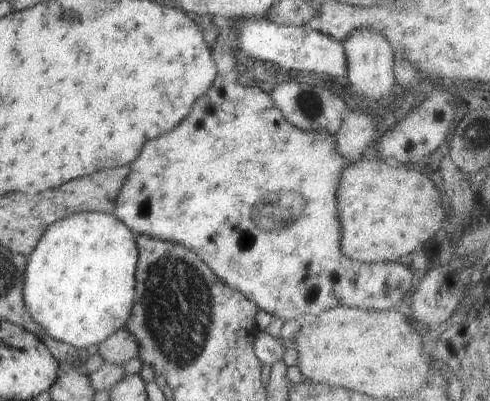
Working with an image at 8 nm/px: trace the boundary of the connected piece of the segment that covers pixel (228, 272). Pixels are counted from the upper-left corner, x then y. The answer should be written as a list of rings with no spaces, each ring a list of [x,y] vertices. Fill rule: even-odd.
[[[233,18],[233,19],[229,19],[229,20],[224,20],[224,21],[221,21],[221,20],[220,20],[220,19],[215,19],[215,20],[217,20],[217,24],[225,24],[225,26],[223,26],[223,28],[221,28],[221,26],[219,26],[219,30],[217,30],[217,32],[219,32],[219,34],[216,34],[216,36],[217,36],[217,38],[216,38],[216,45],[215,45],[215,46],[214,46],[214,49],[213,49],[213,50],[212,50],[212,55],[213,55],[213,58],[215,58],[215,60],[214,60],[214,61],[215,61],[215,64],[216,64],[216,67],[217,67],[217,74],[216,74],[216,77],[215,77],[215,80],[214,80],[214,81],[213,81],[213,84],[212,84],[212,87],[211,87],[211,88],[210,88],[210,89],[209,89],[209,90],[208,90],[208,91],[207,91],[207,94],[205,94],[205,96],[203,96],[203,98],[199,98],[199,102],[197,102],[197,104],[195,104],[195,110],[191,110],[191,114],[189,114],[189,116],[187,116],[187,118],[185,118],[185,120],[183,120],[183,122],[181,122],[181,124],[179,124],[179,126],[177,126],[177,128],[175,128],[175,130],[171,130],[171,132],[167,132],[167,134],[163,134],[163,136],[159,136],[159,138],[155,138],[155,140],[151,140],[151,142],[147,142],[147,144],[145,144],[145,146],[143,146],[143,150],[141,150],[141,154],[139,154],[139,158],[137,158],[137,160],[134,160],[134,161],[133,161],[133,162],[132,162],[132,163],[131,163],[131,172],[130,172],[130,173],[129,173],[129,174],[128,174],[128,177],[127,177],[127,178],[126,178],[126,181],[125,181],[125,182],[124,182],[124,185],[123,185],[123,188],[122,188],[122,189],[121,189],[121,190],[120,190],[120,193],[119,193],[119,194],[118,194],[118,197],[117,197],[117,198],[116,198],[116,201],[115,201],[115,210],[114,210],[114,215],[115,215],[115,216],[116,216],[116,217],[117,217],[117,218],[118,218],[118,219],[119,219],[119,220],[121,220],[121,222],[123,222],[123,224],[125,224],[125,226],[127,226],[127,228],[128,228],[128,229],[129,229],[129,230],[130,230],[130,231],[131,231],[131,232],[132,232],[132,233],[134,233],[134,234],[135,234],[135,235],[136,235],[136,234],[144,234],[144,235],[147,235],[147,236],[150,236],[150,237],[151,237],[151,238],[156,238],[156,239],[159,239],[159,240],[162,240],[162,241],[169,241],[169,242],[174,242],[174,243],[179,243],[179,244],[182,244],[182,245],[183,245],[183,246],[186,246],[186,247],[187,247],[187,248],[188,248],[188,249],[189,249],[189,250],[191,250],[191,252],[192,252],[192,253],[195,253],[195,254],[196,254],[196,255],[197,255],[197,256],[198,256],[198,257],[199,257],[199,258],[200,258],[200,259],[201,259],[201,260],[203,260],[203,262],[205,262],[205,264],[207,264],[207,266],[208,266],[208,267],[209,267],[209,268],[210,268],[210,269],[211,269],[211,270],[212,270],[212,271],[213,271],[213,272],[214,272],[214,273],[215,273],[215,276],[218,276],[218,277],[219,277],[219,278],[220,278],[220,279],[221,279],[221,280],[222,280],[222,281],[223,281],[223,282],[224,282],[224,283],[225,283],[225,286],[229,286],[229,288],[233,288],[233,290],[237,290],[237,292],[239,292],[239,294],[243,294],[243,298],[247,298],[247,300],[249,300],[249,302],[251,302],[251,303],[253,303],[253,304],[255,304],[255,306],[257,306],[257,308],[258,308],[258,309],[259,309],[259,310],[260,310],[260,309],[261,309],[261,310],[264,310],[264,311],[265,311],[265,312],[267,312],[267,313],[269,313],[269,314],[270,314],[270,315],[271,315],[271,316],[275,316],[275,317],[277,317],[277,318],[280,318],[280,319],[281,319],[281,320],[283,320],[283,321],[284,321],[284,322],[286,322],[286,321],[290,321],[290,320],[296,320],[296,321],[297,321],[297,320],[298,320],[298,321],[301,321],[301,319],[302,319],[302,318],[305,318],[305,317],[307,317],[307,316],[312,316],[312,315],[314,315],[314,316],[318,316],[318,315],[319,315],[319,314],[322,314],[322,313],[323,313],[323,312],[324,312],[324,311],[325,311],[325,310],[330,310],[330,309],[333,309],[333,308],[336,308],[336,307],[339,307],[339,306],[347,306],[347,307],[351,307],[351,308],[361,308],[361,310],[377,310],[377,311],[383,311],[383,310],[388,310],[388,309],[394,309],[394,308],[396,308],[396,309],[398,309],[398,307],[399,307],[399,306],[400,306],[400,305],[401,305],[401,302],[402,302],[402,301],[403,301],[403,299],[405,299],[405,298],[407,298],[407,297],[409,297],[409,296],[410,296],[410,294],[411,294],[411,293],[412,293],[412,291],[413,291],[413,290],[414,290],[414,289],[415,289],[415,284],[416,284],[416,280],[415,280],[415,279],[416,279],[416,278],[415,278],[415,277],[413,277],[413,275],[414,275],[414,274],[413,274],[413,271],[411,271],[411,268],[408,268],[408,267],[406,267],[406,266],[405,266],[405,265],[403,265],[403,263],[401,263],[401,262],[400,262],[400,261],[395,261],[395,262],[391,262],[391,261],[389,261],[389,262],[382,262],[382,263],[362,263],[362,262],[357,262],[357,261],[354,261],[354,260],[351,260],[351,259],[350,259],[350,258],[347,258],[347,255],[346,255],[346,254],[343,254],[343,251],[342,251],[342,244],[341,244],[341,241],[340,241],[340,240],[341,240],[341,233],[342,233],[342,224],[341,224],[341,223],[340,223],[340,220],[339,220],[339,205],[338,205],[338,188],[339,188],[339,183],[340,183],[340,181],[341,181],[341,180],[342,180],[342,174],[343,174],[343,171],[344,171],[344,170],[345,170],[345,169],[346,169],[346,164],[349,164],[349,163],[347,163],[347,162],[346,162],[346,158],[343,158],[343,155],[342,155],[342,154],[341,154],[341,153],[340,153],[340,152],[339,152],[339,149],[338,149],[338,142],[337,142],[337,141],[336,141],[336,136],[335,136],[335,134],[333,134],[333,135],[330,135],[330,134],[329,134],[329,133],[326,133],[326,132],[325,132],[325,131],[304,131],[304,130],[303,130],[303,129],[300,129],[300,128],[299,128],[299,127],[296,127],[296,126],[293,126],[293,125],[292,125],[292,124],[291,124],[291,123],[290,123],[290,122],[287,122],[287,119],[286,119],[286,118],[285,118],[285,117],[284,117],[284,116],[283,116],[283,113],[282,113],[282,110],[279,110],[279,107],[278,107],[278,106],[277,106],[277,105],[276,105],[276,104],[275,104],[275,103],[274,103],[274,102],[273,102],[273,99],[272,99],[272,98],[271,98],[271,97],[270,97],[270,94],[269,94],[269,93],[267,93],[267,92],[266,92],[266,91],[263,91],[263,90],[261,90],[261,88],[257,88],[257,87],[255,87],[255,88],[253,88],[253,87],[246,87],[246,86],[244,86],[244,85],[241,85],[241,84],[240,84],[240,83],[237,83],[237,76],[238,76],[238,73],[237,73],[237,68],[236,68],[236,66],[237,66],[237,57],[235,57],[235,55],[236,55],[236,54],[235,54],[235,50],[237,50],[237,49],[238,49],[238,40],[237,40],[237,37],[236,37],[236,33],[237,33],[237,32],[238,32],[238,30],[237,30],[237,29],[234,29],[234,23],[235,23],[235,22],[236,22],[236,20],[235,20],[235,18]],[[277,204],[279,204],[279,205],[280,205],[280,206],[281,206],[281,207],[282,207],[282,208],[284,208],[284,207],[286,207],[286,208],[287,208],[287,210],[288,210],[288,216],[287,216],[287,218],[286,218],[286,220],[285,220],[285,223],[282,223],[282,224],[277,224],[277,222],[279,222],[279,220],[269,220],[269,219],[267,219],[267,215],[269,215],[269,214],[270,214],[270,212],[271,212],[271,210],[274,210],[274,207],[271,207],[271,206],[272,206],[272,205],[277,205]]]

